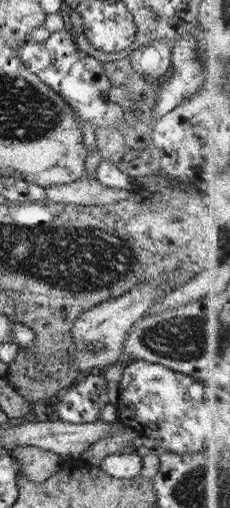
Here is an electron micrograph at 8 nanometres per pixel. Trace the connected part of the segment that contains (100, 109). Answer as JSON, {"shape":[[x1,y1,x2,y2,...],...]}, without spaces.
{"shape":[[69,28,50,33,41,43,28,40,18,47,17,53,27,71,35,74,66,101,67,106,71,106,77,116,79,129,83,128,85,123,91,123,93,128,105,128,110,124,118,124,125,117,133,117,131,111,125,111,129,101,112,103,107,100,105,93,110,84,103,72,103,63,74,46]]}

